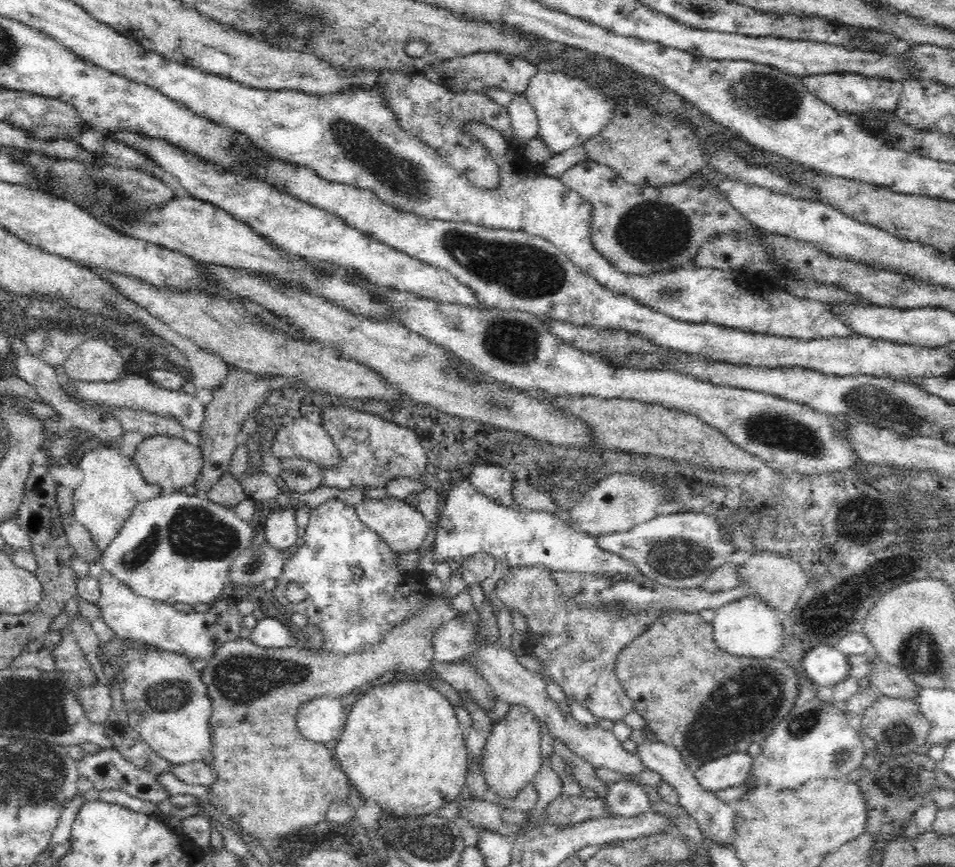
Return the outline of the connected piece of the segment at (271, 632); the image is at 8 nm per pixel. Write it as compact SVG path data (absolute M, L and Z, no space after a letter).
M264 616L263 619L257 620L255 627L250 631L249 636L247 637L250 642L258 647L263 648L282 648L282 646L296 646L294 645L294 640L298 640L298 638L292 638L290 634L288 634L288 630L278 622L278 619Z

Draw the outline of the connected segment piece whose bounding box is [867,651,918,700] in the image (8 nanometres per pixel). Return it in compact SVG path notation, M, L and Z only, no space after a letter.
M874 651L870 654L870 659L872 670L867 679L881 696L914 700L918 686L906 676L904 671L882 660Z

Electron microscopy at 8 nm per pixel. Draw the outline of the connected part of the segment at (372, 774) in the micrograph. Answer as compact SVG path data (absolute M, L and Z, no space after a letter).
M390 675L358 692L345 718L345 731L337 740L333 755L349 782L364 798L388 806L390 814L415 817L454 800L466 786L467 747L464 730L457 719L459 711L426 680L395 678Z

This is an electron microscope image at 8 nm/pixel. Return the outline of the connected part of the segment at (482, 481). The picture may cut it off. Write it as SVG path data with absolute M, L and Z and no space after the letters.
M472 463L467 478L479 492L498 503L516 506L512 489L515 477L508 469L490 463Z

